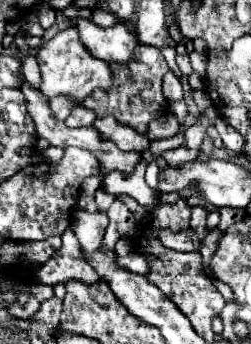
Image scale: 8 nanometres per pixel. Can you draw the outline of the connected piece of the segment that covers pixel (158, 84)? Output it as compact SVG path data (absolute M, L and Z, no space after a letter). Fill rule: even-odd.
M154 45L138 47L138 53L130 59L130 65L110 65L114 69L114 89L96 89L82 105L94 111L98 117L112 115L118 123L132 127L138 133L148 131L148 123L168 111L168 101L162 95L162 75L170 69L164 55ZM118 79L118 81L116 81ZM130 79L130 81L128 81Z

